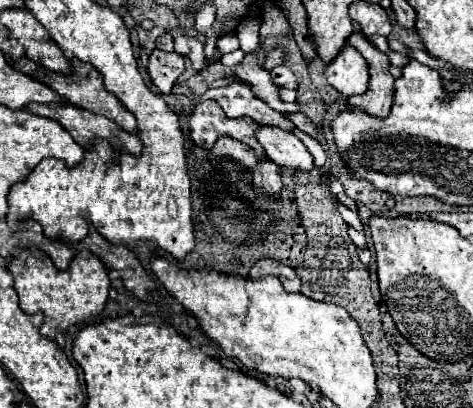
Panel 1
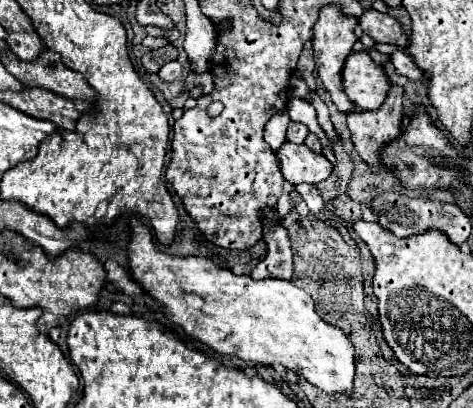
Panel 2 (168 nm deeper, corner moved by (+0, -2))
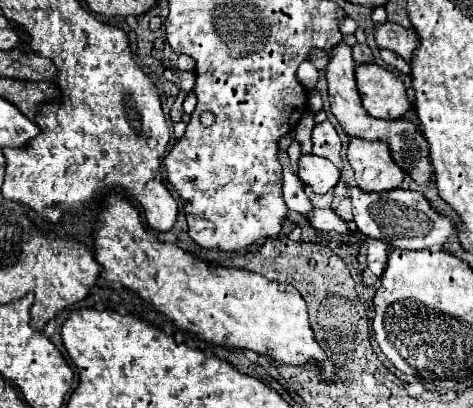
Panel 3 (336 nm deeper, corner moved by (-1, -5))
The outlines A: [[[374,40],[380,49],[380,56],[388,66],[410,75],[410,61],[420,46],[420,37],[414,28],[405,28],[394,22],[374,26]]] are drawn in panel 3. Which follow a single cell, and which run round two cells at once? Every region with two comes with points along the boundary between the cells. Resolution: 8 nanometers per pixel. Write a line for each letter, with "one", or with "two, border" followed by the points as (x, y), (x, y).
A: two, border (380, 50), (383, 48), (392, 50), (409, 63)

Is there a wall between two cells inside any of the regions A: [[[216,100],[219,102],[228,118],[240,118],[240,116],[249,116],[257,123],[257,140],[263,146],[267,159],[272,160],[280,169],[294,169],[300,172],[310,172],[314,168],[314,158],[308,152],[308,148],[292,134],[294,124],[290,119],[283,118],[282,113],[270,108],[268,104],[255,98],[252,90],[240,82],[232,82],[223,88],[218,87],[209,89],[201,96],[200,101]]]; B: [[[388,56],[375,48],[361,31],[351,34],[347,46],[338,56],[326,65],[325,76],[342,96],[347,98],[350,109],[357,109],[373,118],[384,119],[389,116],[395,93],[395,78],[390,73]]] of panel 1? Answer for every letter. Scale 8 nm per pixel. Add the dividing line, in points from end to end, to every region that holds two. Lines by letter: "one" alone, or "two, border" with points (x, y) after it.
A: two, border (257, 125), (277, 125), (281, 129), (290, 131)
B: two, border (347, 45), (351, 45), (363, 57), (368, 66), (369, 76), (366, 90), (347, 98)

